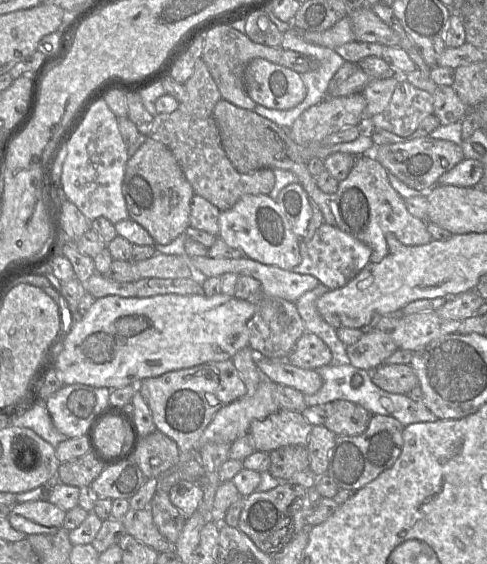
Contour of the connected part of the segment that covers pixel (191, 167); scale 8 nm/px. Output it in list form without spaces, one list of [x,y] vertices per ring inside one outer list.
[[[178,108],[172,113],[154,116],[147,137],[164,144],[174,155],[195,194],[205,198],[220,211],[230,209],[245,195],[269,195],[275,175],[269,168],[239,173],[228,159],[213,117],[199,118]]]

